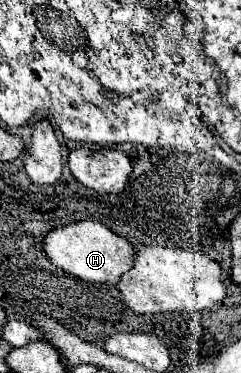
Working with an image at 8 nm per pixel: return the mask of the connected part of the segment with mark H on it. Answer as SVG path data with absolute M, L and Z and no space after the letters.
M84 220L52 230L44 240L44 250L48 258L64 272L84 282L100 282L100 284L118 284L120 276L132 267L135 253L132 244L126 238L116 236L102 222L96 220Z

